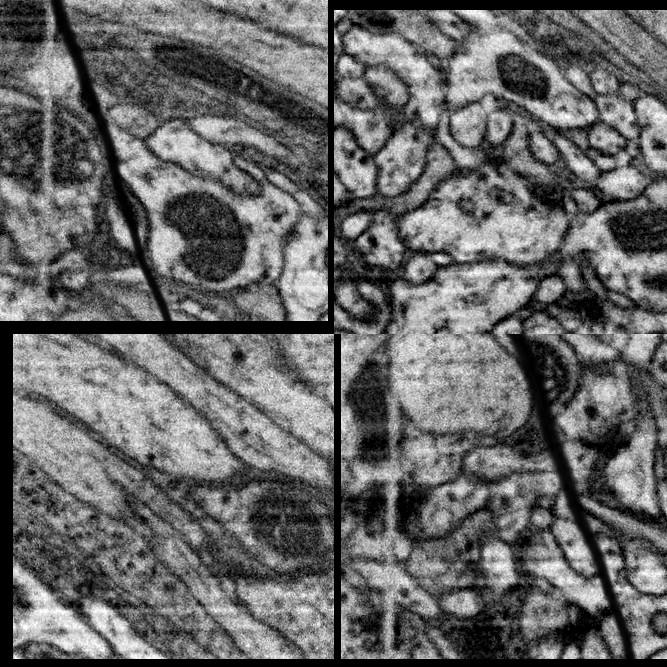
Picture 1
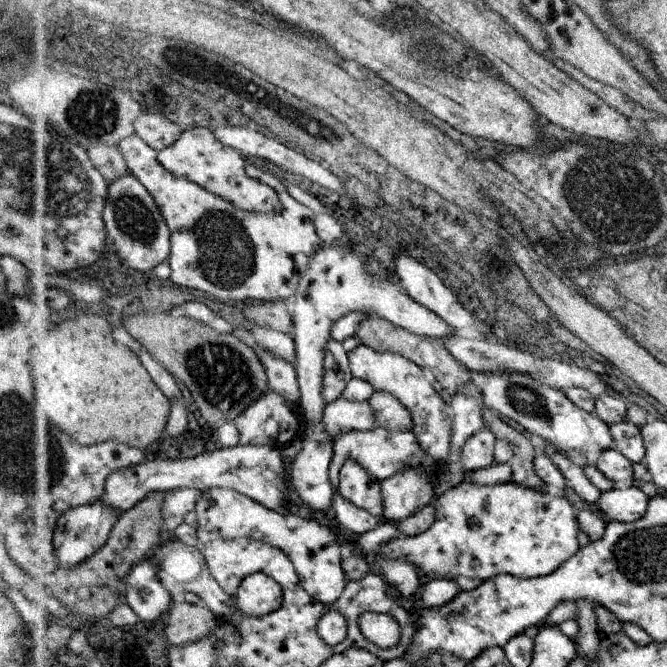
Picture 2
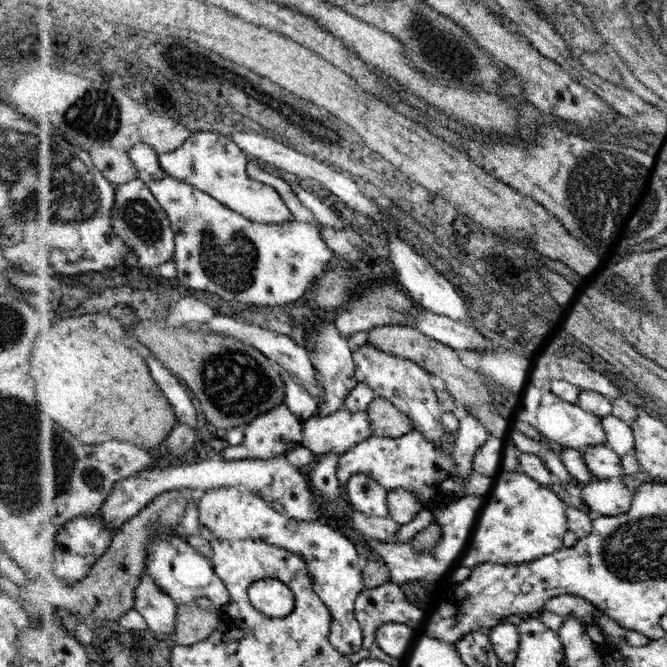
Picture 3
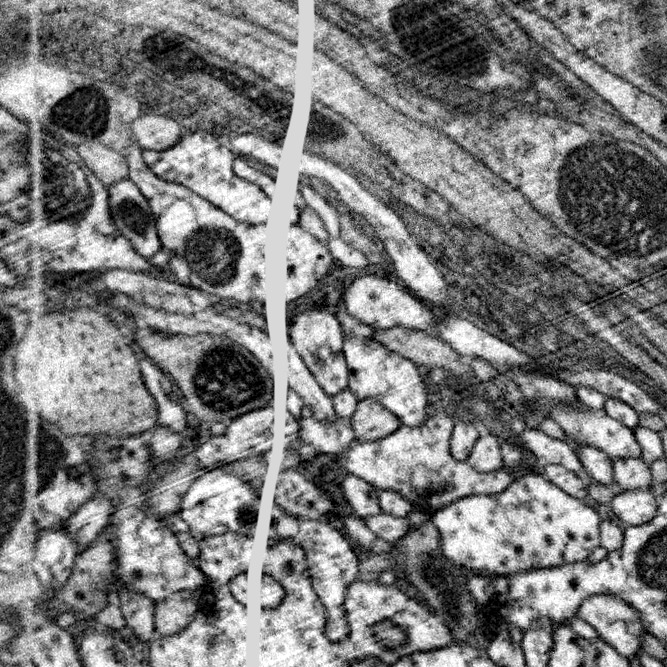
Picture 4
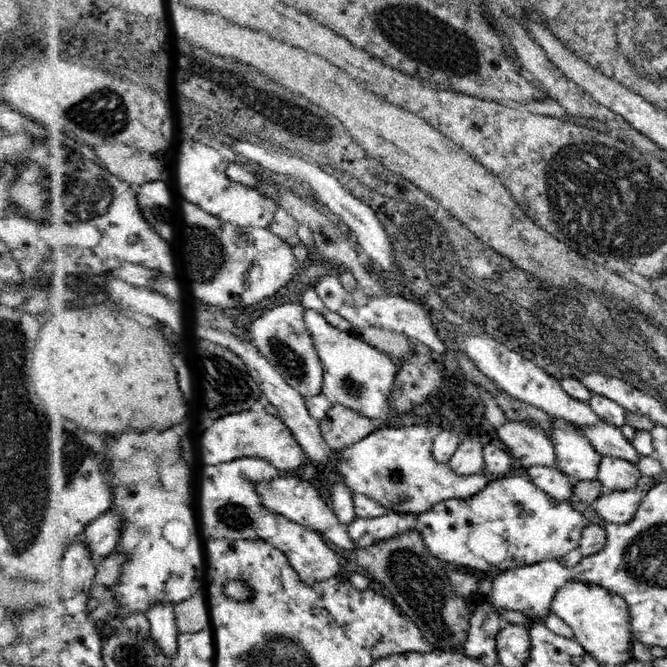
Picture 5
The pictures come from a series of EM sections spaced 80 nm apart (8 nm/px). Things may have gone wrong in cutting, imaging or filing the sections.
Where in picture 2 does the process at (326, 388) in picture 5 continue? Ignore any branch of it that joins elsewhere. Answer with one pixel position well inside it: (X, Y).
(390, 373)

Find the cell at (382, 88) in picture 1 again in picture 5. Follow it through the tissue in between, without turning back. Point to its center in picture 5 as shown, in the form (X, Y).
(342, 427)

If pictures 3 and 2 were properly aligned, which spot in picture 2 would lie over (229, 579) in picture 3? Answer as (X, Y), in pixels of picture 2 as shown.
(218, 574)

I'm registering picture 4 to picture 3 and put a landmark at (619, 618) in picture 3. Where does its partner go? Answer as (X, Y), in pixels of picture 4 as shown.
(646, 626)

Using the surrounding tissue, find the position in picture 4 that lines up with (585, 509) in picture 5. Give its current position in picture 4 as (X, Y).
(606, 511)

